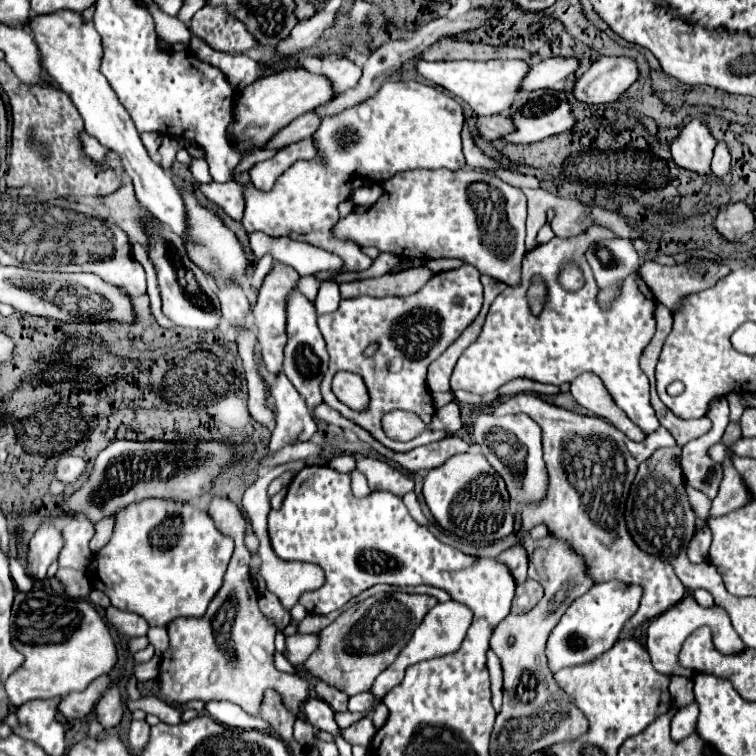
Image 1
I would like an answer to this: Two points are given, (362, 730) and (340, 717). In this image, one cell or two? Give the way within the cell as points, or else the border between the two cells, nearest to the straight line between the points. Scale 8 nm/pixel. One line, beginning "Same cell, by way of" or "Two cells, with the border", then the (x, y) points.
Two cells, with the border (341, 729), (346, 729), (352, 726), (354, 722), (358, 722), (358, 720), (362, 719), (363, 717), (371, 717)

